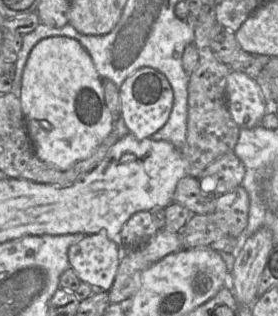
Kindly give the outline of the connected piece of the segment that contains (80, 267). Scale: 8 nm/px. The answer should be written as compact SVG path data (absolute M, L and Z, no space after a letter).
M88 234L68 249L70 267L78 278L98 291L109 291L123 255L117 239Z

